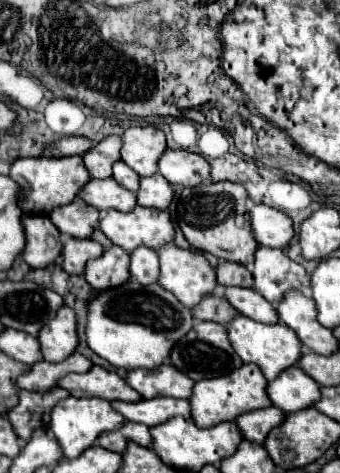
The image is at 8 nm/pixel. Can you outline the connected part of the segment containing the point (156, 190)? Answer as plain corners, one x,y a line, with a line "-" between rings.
162,174
140,178
140,188
138,188
138,204
140,206
166,210
168,204
172,202
172,194
174,194
172,186

